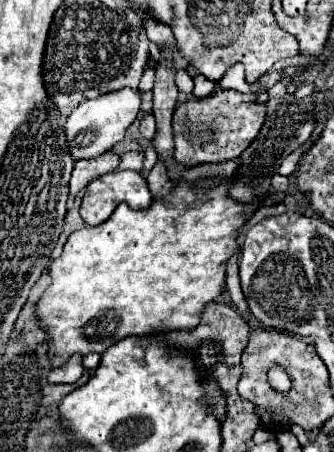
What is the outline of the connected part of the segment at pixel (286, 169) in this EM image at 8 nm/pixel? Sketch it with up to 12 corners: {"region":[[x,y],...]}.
{"region":[[298,146],[286,156],[278,174],[290,176],[296,170],[306,146]]}

